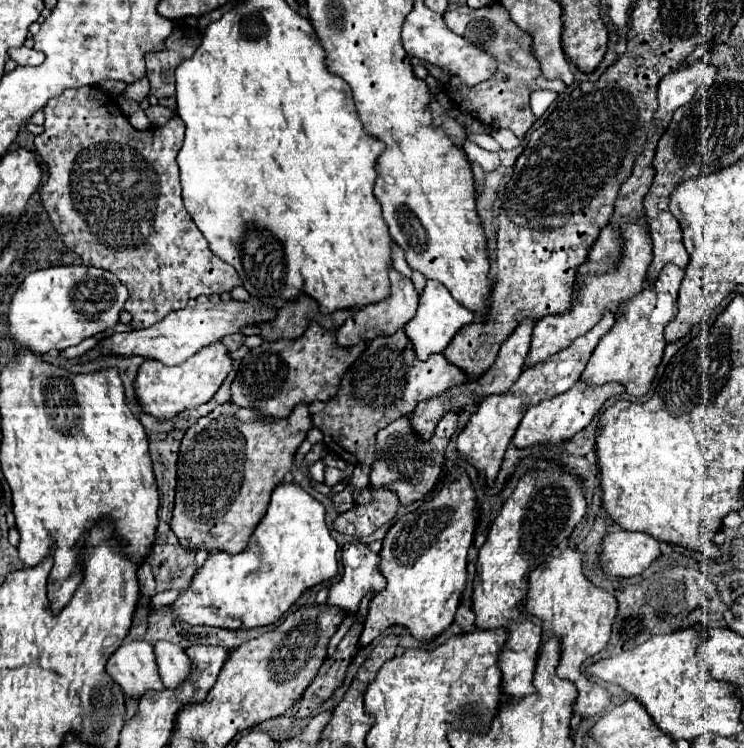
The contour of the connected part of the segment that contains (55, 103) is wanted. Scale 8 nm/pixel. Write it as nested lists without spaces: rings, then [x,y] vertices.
[[[81,87],[81,89],[67,89],[63,95],[51,99],[45,105],[45,125],[43,125],[43,135],[35,137],[35,147],[37,153],[41,155],[41,159],[45,161],[47,169],[49,169],[49,179],[47,185],[41,189],[41,201],[55,225],[55,229],[59,231],[61,239],[65,241],[65,245],[69,249],[73,249],[83,265],[89,267],[101,267],[101,269],[109,269],[111,273],[115,273],[119,277],[119,281],[123,285],[127,285],[129,289],[129,299],[125,303],[125,309],[133,315],[133,329],[143,329],[143,327],[151,327],[157,321],[161,321],[167,313],[183,309],[187,305],[189,299],[195,299],[199,295],[213,295],[213,293],[223,293],[223,291],[231,291],[233,287],[241,285],[241,277],[237,275],[237,271],[227,265],[223,259],[219,259],[217,255],[213,255],[209,251],[209,245],[205,243],[205,237],[201,235],[201,231],[197,229],[197,225],[193,223],[193,219],[189,217],[189,213],[183,207],[181,201],[181,179],[179,179],[179,167],[177,167],[177,153],[183,145],[183,133],[185,133],[185,125],[181,123],[181,119],[175,115],[175,121],[165,123],[165,127],[153,127],[147,131],[139,131],[135,129],[129,119],[123,115],[123,111],[119,107],[113,107],[113,99],[109,95],[105,95],[103,91],[99,91],[97,87]]]

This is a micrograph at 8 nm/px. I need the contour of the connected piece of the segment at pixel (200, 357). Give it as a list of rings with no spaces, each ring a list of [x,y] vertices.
[[[215,341],[213,345],[207,345],[201,351],[197,351],[191,359],[173,367],[157,359],[145,359],[135,379],[135,393],[145,413],[155,415],[157,419],[171,419],[173,415],[185,409],[193,409],[201,403],[207,403],[221,387],[223,379],[229,375],[231,369],[233,369],[231,353],[221,341]]]

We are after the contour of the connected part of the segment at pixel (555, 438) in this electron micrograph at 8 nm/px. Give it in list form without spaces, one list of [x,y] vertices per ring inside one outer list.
[[[579,379],[573,389],[555,395],[553,399],[545,399],[537,405],[531,405],[525,411],[511,443],[515,447],[527,447],[527,445],[543,445],[543,443],[561,443],[565,439],[571,439],[577,431],[585,429],[591,423],[591,419],[597,415],[597,411],[609,397],[621,395],[623,391],[625,389],[621,383],[605,383],[601,387],[589,387],[585,381]]]

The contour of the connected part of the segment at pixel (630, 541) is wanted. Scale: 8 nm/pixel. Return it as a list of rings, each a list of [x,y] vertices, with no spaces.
[[[611,531],[603,537],[601,567],[609,575],[633,577],[645,571],[659,557],[659,541],[649,533]]]

